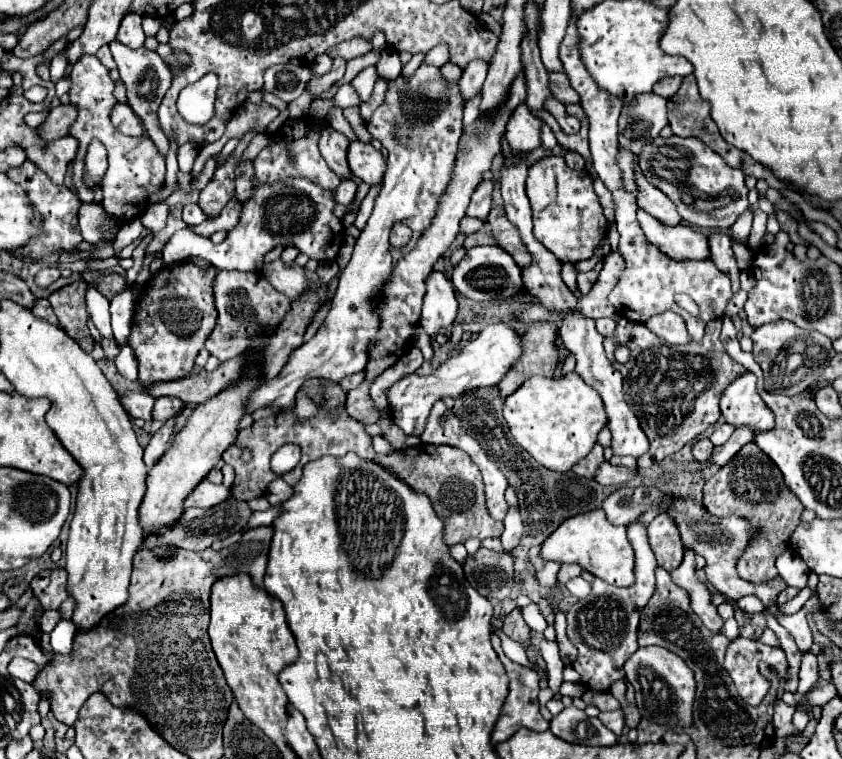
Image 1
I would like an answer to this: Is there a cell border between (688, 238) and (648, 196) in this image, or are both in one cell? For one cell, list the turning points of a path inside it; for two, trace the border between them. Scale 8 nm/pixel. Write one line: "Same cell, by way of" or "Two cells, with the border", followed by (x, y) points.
Two cells, with the border (636, 207), (647, 210), (648, 214), (658, 218), (660, 222), (665, 222), (669, 225), (683, 222)

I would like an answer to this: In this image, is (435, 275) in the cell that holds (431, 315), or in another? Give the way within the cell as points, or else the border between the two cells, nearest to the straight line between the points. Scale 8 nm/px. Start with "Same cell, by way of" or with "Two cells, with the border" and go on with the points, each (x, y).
Same cell, by way of (432, 291)

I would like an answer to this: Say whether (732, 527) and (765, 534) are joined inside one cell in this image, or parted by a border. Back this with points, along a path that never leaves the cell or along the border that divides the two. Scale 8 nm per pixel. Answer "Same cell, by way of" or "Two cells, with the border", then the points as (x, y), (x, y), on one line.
Two cells, with the border (716, 517), (742, 517), (749, 522), (750, 526), (753, 526), (755, 534), (744, 550)

